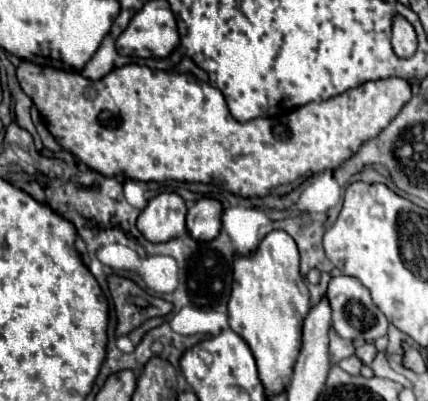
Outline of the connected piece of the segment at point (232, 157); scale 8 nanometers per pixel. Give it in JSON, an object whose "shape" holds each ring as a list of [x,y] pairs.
{"shape":[[[22,61],[16,75],[22,91],[34,101],[44,121],[48,119],[48,131],[60,147],[70,151],[90,169],[106,177],[122,175],[136,181],[188,181],[212,185],[216,181],[230,193],[248,199],[286,195],[292,191],[292,183],[306,173],[338,169],[362,147],[362,143],[374,139],[412,97],[406,79],[388,77],[368,81],[362,87],[348,89],[346,93],[320,103],[306,103],[288,113],[280,125],[278,119],[272,117],[238,123],[232,119],[224,95],[216,87],[204,81],[192,81],[192,77],[184,73],[124,65],[98,81],[90,81],[76,71],[60,71]]]}

